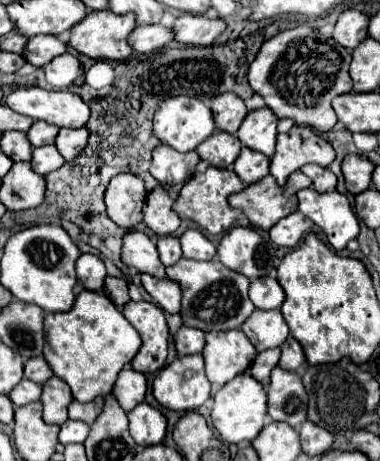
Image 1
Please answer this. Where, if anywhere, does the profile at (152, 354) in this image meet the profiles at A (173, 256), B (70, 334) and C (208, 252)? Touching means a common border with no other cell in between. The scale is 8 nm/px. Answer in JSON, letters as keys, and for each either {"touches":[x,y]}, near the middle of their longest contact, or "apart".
{"A":"apart","B":{"touches":[136,332]},"C":"apart"}

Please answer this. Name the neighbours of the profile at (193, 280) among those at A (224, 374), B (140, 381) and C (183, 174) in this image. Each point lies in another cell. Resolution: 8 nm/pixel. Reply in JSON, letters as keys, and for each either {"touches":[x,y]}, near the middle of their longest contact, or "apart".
{"A":{"touches":[223,331]},"B":"apart","C":"apart"}

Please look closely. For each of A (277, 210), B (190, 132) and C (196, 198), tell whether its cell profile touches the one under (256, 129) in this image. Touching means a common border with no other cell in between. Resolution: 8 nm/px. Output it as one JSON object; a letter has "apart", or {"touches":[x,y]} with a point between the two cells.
{"A":"apart","B":"apart","C":"apart"}

